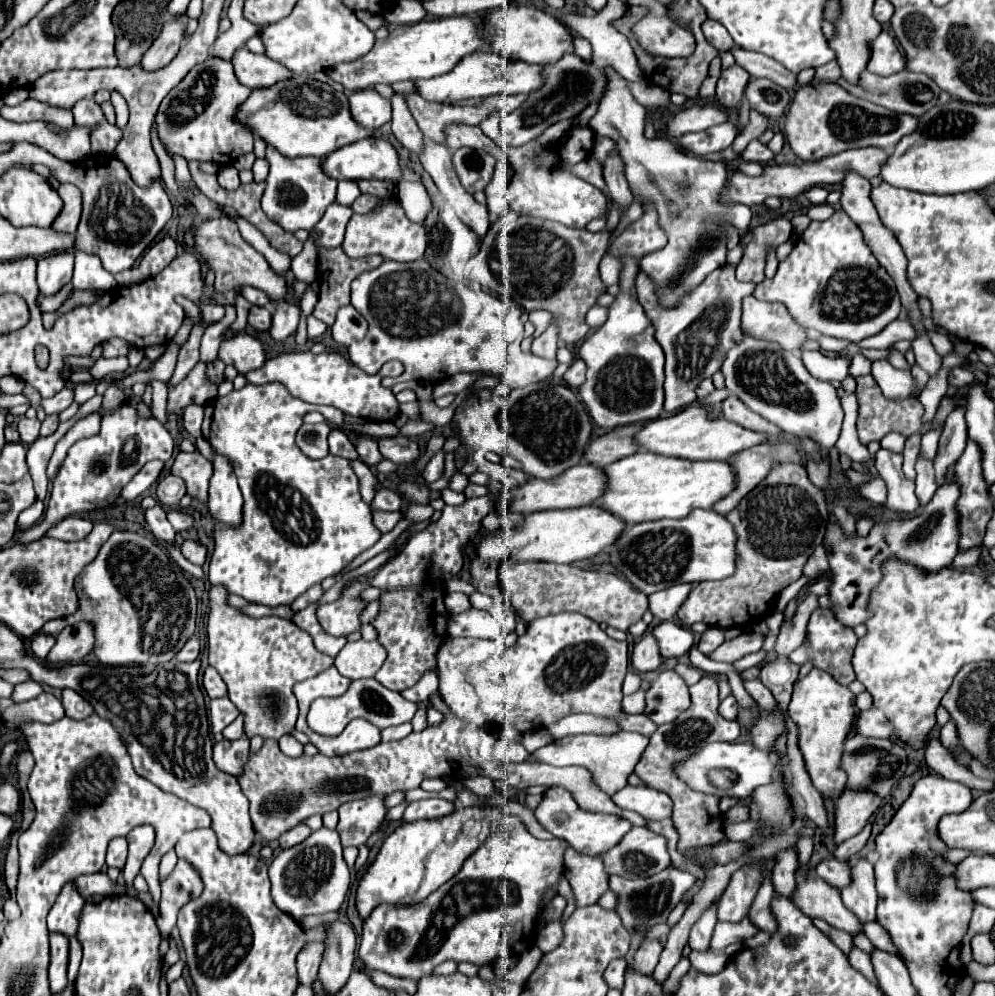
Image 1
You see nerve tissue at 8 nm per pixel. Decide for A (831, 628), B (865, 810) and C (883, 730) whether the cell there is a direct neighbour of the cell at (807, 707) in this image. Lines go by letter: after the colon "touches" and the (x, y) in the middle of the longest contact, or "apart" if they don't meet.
A: touches (831, 676)
B: touches (840, 794)
C: touches (853, 721)

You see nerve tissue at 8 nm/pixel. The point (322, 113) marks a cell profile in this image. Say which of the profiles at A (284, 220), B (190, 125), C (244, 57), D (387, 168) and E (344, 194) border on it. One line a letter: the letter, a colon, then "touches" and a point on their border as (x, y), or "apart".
A: touches (290, 156)
B: touches (240, 120)
C: touches (274, 84)
D: touches (347, 145)
E: apart

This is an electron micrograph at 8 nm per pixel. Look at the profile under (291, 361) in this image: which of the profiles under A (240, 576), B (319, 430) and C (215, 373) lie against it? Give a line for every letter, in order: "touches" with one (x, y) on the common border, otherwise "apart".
A: touches (297, 397)
B: apart
C: apart

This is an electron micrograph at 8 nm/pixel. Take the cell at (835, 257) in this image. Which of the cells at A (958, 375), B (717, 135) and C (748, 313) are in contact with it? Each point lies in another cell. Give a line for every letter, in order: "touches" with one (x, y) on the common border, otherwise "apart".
A: apart
B: apart
C: touches (785, 308)

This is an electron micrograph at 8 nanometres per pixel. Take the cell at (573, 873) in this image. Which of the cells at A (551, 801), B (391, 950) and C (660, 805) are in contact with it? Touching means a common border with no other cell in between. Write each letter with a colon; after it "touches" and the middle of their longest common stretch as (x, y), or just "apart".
A: touches (584, 853)
B: touches (564, 860)
C: apart

